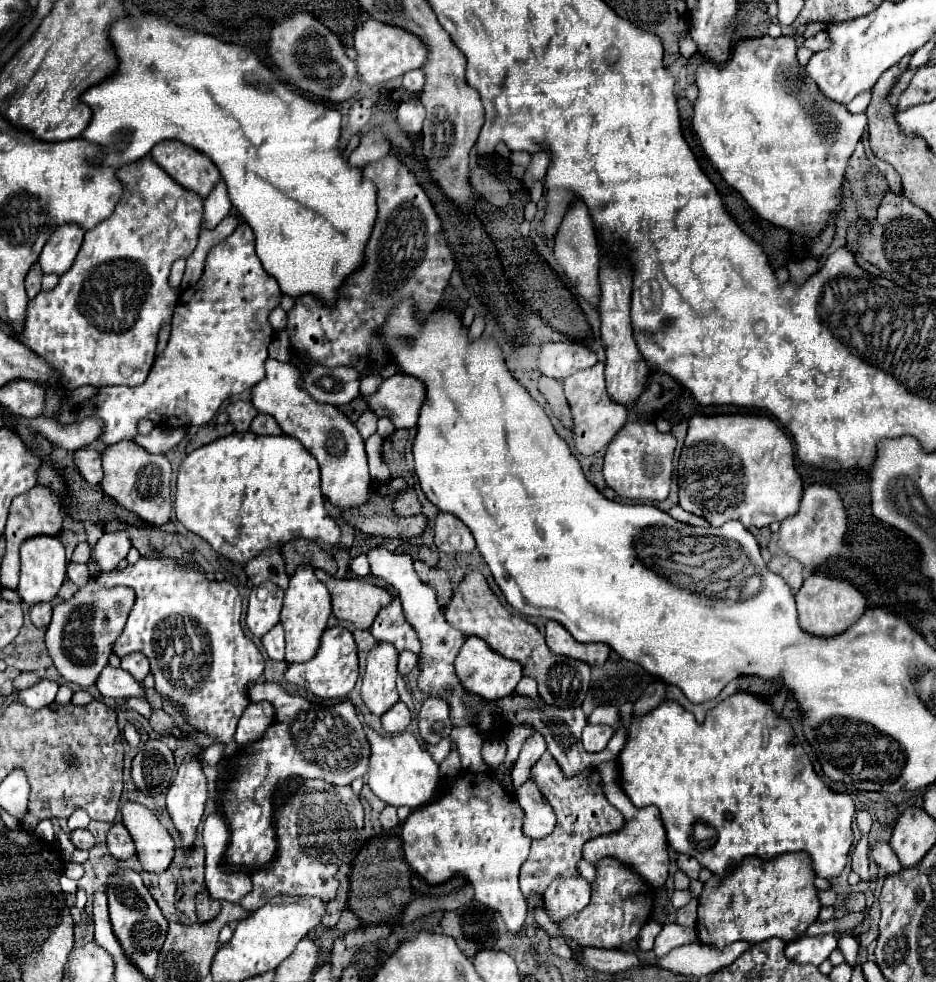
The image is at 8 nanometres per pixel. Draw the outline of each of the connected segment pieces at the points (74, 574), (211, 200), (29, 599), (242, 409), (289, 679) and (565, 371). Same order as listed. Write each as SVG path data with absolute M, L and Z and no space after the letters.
M70 563L68 565L68 579L80 587L80 585L86 585L90 581L90 571L88 571L88 565L76 565L76 563Z
M220 179L214 189L210 191L210 195L204 199L204 227L206 229L214 229L228 213L230 213L230 199L228 199L228 191L226 191L226 183L224 179Z
M38 535L38 537L28 537L20 545L20 585L18 593L20 597L28 603L40 603L40 601L52 601L64 581L66 573L66 555L64 555L64 545L50 535Z
M236 401L226 407L226 413L230 417L230 423L236 427L236 431L248 431L250 421L254 419L254 415L258 411L254 409L254 405L250 401Z
M344 627L326 629L320 637L320 647L316 655L306 663L290 663L284 673L284 683L304 689L322 699L340 699L354 689L358 679L358 659L356 659L356 643L352 633Z
M544 343L538 369L546 377L564 381L576 371L592 367L596 361L596 353L578 343Z

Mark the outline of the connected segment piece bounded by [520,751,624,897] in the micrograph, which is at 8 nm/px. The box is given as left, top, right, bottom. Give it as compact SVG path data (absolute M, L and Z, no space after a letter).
M546 751L542 759L538 759L538 763L532 767L532 779L556 813L556 829L548 837L532 841L530 857L520 869L520 889L524 897L530 893L542 895L556 875L576 875L576 863L582 859L582 845L592 837L618 831L624 825L622 815L606 801L602 793L596 767L584 769L572 779L566 779L554 757Z

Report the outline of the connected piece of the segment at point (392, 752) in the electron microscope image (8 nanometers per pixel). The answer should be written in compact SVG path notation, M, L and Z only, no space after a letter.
M364 725L364 733L370 743L370 763L366 773L366 785L372 789L372 793L380 797L384 803L394 807L408 805L410 809L416 809L430 803L438 787L440 775L438 775L438 765L432 761L426 749L420 747L418 739L406 731L398 735L382 737L368 725Z

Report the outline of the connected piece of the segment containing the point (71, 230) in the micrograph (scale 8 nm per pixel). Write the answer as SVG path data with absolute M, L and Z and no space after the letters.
M62 225L54 231L54 235L48 239L40 253L40 267L44 275L64 275L72 263L74 257L82 245L84 231L76 225Z

